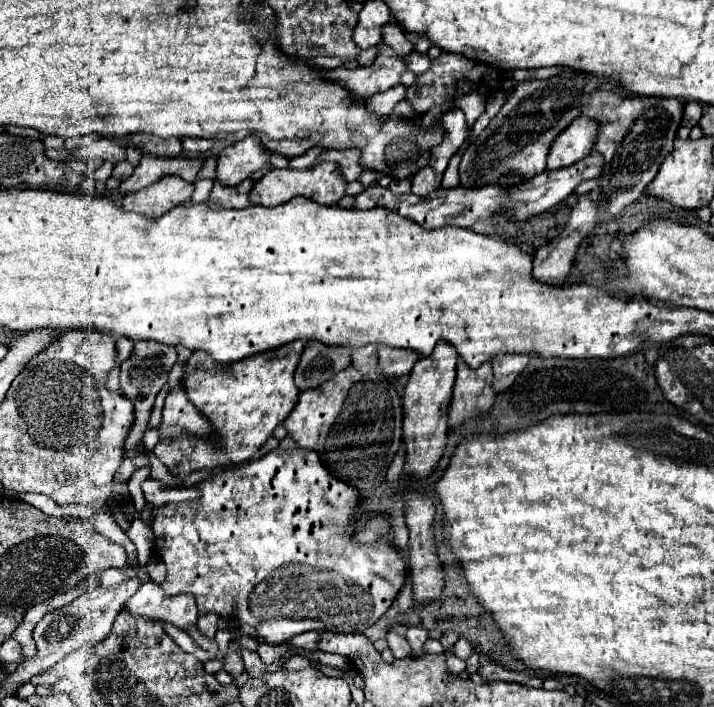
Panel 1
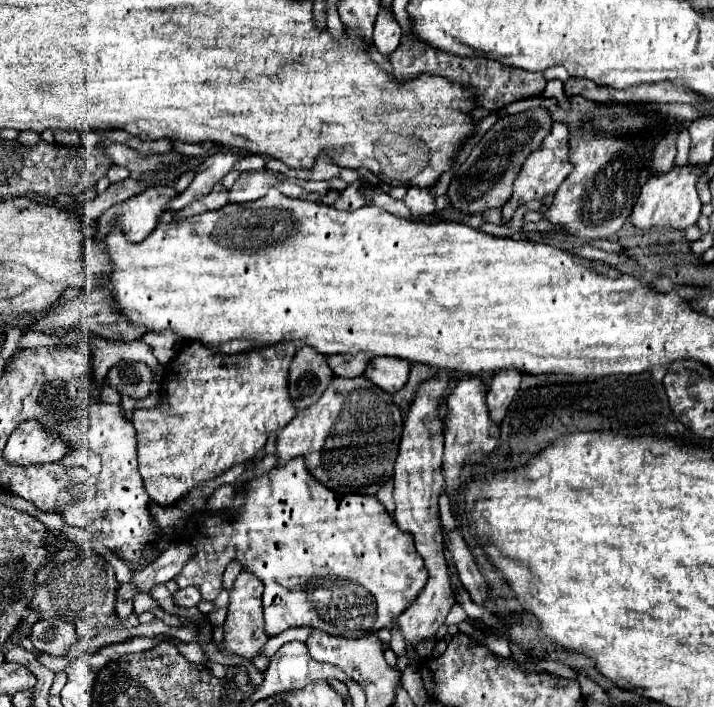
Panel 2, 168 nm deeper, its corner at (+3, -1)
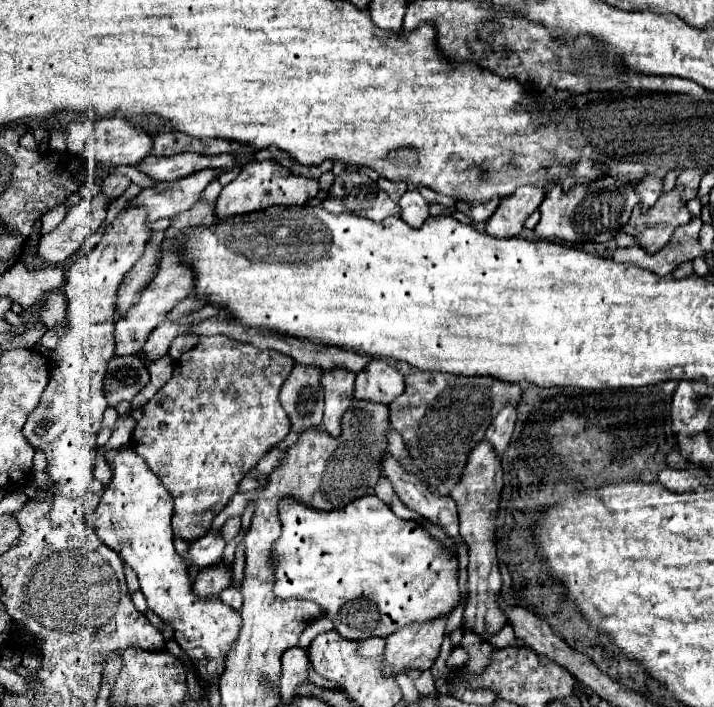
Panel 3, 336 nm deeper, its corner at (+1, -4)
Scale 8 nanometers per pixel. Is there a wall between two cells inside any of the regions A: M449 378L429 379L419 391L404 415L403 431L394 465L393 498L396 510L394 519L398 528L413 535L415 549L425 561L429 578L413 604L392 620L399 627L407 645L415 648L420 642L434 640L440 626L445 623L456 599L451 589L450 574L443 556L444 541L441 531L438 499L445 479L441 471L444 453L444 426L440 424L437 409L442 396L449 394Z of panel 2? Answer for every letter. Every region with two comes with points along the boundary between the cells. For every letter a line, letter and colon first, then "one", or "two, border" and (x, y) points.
A: one

